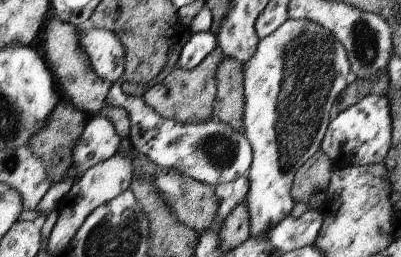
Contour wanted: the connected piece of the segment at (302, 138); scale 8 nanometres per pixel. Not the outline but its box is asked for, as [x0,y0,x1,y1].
[244,18,352,238]

